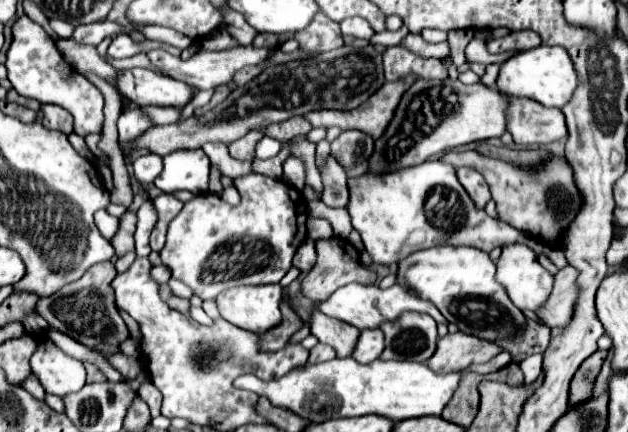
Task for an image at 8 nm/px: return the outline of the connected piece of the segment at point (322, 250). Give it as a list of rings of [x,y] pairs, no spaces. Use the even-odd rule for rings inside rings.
[[[328,238],[328,240],[316,240],[316,252],[318,260],[314,268],[306,274],[302,280],[302,292],[304,296],[312,298],[314,302],[324,302],[326,298],[332,296],[340,286],[346,286],[350,282],[358,282],[364,286],[370,286],[376,282],[376,272],[372,268],[366,268],[358,260],[358,250],[344,238]]]

